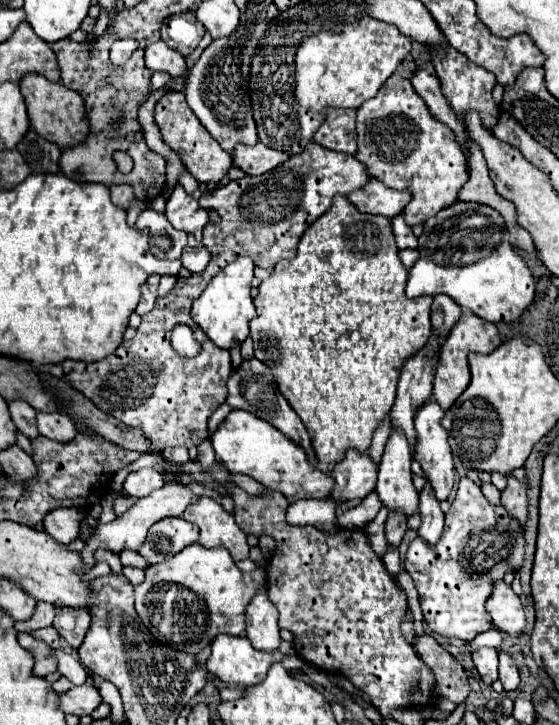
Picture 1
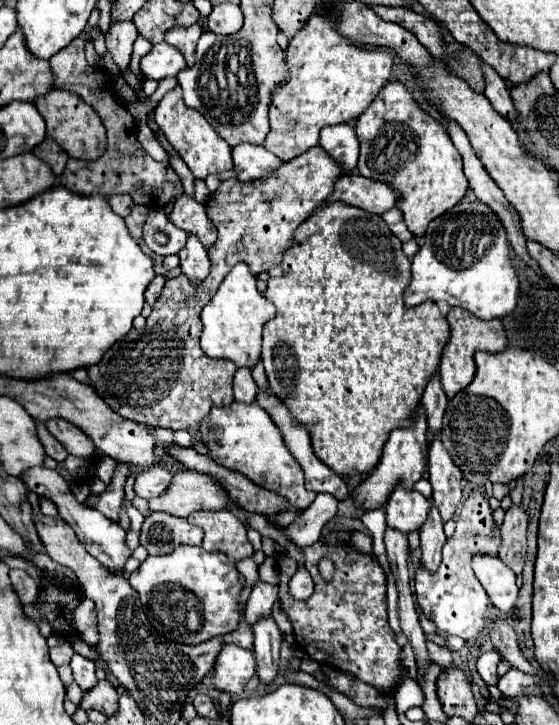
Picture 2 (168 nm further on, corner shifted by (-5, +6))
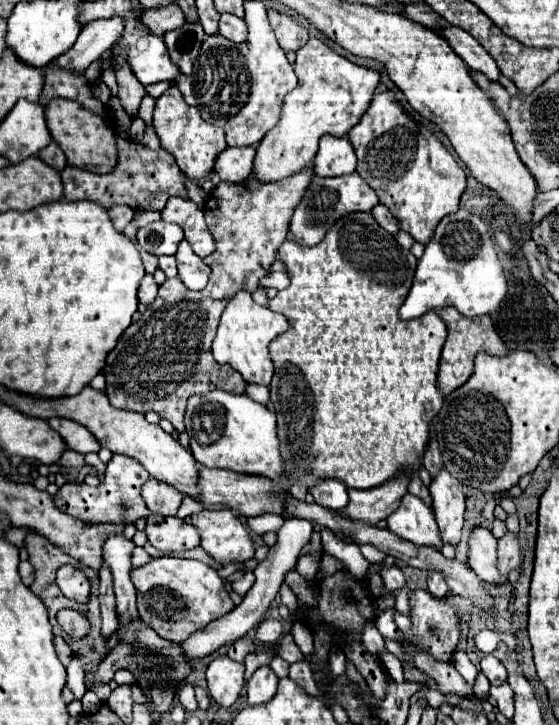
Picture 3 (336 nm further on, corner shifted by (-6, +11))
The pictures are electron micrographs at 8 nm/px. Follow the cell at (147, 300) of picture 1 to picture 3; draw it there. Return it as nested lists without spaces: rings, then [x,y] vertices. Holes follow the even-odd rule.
[[[146,275],[138,285],[138,301],[150,305],[156,299],[156,293],[158,293],[158,283],[154,281],[152,275]]]

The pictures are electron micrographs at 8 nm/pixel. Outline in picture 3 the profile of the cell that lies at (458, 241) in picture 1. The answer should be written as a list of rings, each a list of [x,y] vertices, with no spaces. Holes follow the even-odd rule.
[[[460,209],[438,223],[432,241],[418,261],[412,289],[400,307],[400,319],[410,321],[442,307],[456,307],[464,317],[488,315],[506,297],[506,289],[508,285],[494,251],[490,223],[476,213]]]

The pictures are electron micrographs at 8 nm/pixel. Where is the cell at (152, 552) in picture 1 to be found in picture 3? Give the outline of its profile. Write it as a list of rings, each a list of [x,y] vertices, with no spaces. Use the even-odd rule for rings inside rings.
[[[150,515],[146,519],[148,543],[158,551],[188,551],[200,545],[200,535],[196,527],[178,517]]]

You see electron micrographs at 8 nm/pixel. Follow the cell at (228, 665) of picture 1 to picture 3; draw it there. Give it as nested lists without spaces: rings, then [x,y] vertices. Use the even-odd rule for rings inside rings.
[[[228,657],[214,659],[206,669],[210,697],[220,707],[232,707],[244,687],[244,665]]]

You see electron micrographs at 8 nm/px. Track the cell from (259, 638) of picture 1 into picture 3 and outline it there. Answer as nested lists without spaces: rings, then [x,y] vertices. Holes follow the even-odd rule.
[[[260,667],[246,685],[246,703],[248,705],[264,705],[268,699],[276,695],[278,677],[270,667]]]

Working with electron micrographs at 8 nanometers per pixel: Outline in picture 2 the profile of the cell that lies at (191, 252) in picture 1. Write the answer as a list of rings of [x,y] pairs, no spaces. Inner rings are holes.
[[[189,234],[185,248],[179,252],[179,258],[183,274],[187,274],[193,282],[201,282],[209,274],[211,262],[207,256],[207,248],[203,248],[203,244],[199,242],[199,238],[195,238],[195,234]]]

